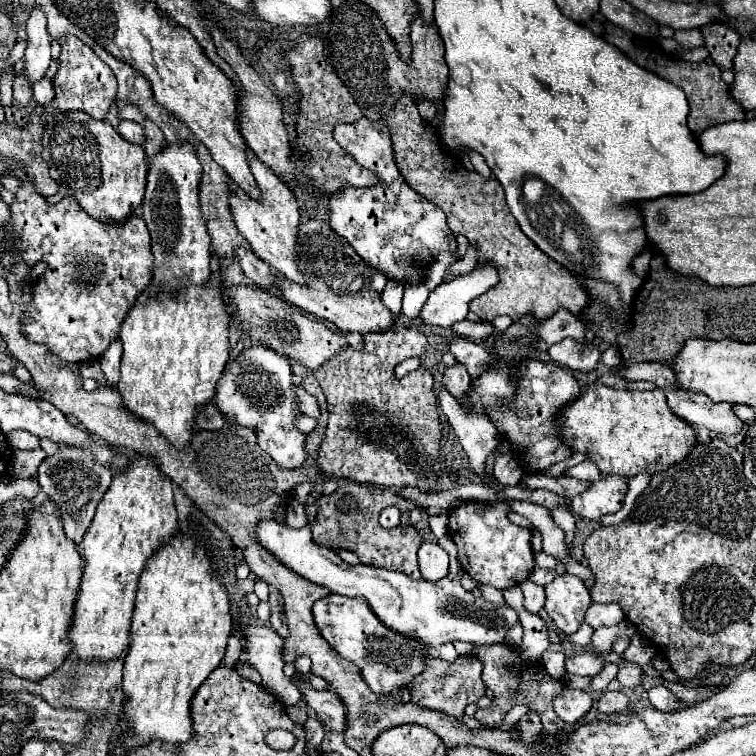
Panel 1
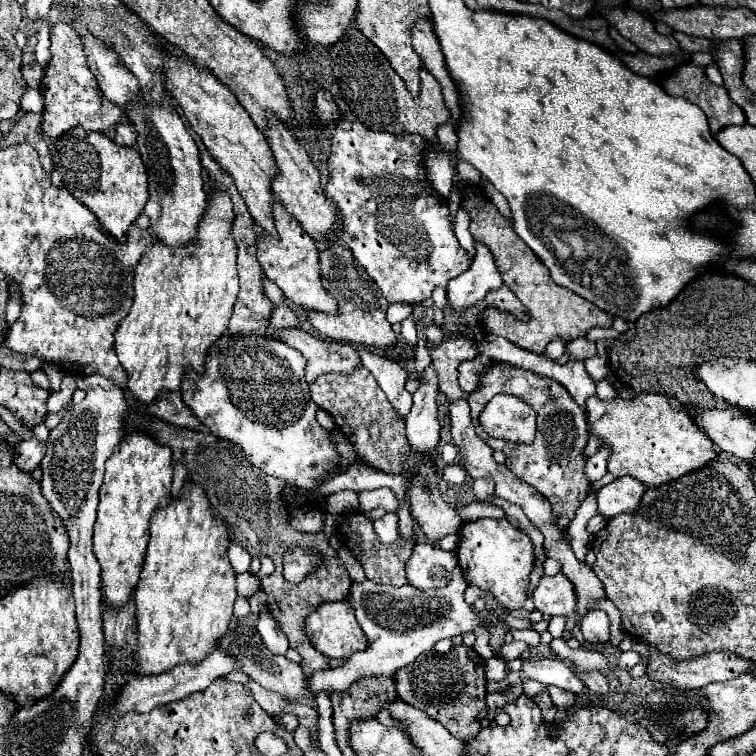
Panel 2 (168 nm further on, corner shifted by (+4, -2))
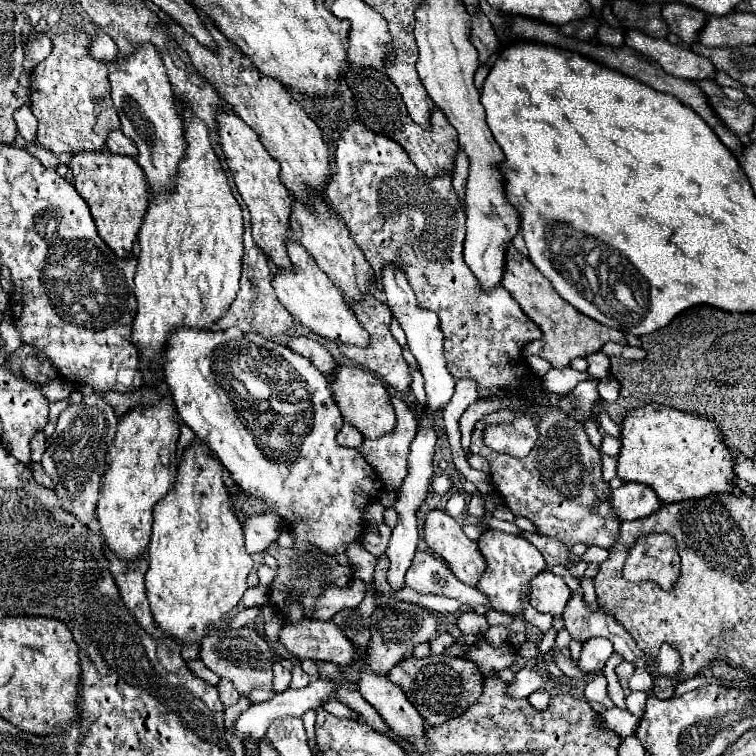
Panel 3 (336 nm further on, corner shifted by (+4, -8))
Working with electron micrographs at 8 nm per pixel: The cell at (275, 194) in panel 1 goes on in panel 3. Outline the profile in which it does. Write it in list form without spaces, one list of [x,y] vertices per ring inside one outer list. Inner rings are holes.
[[[287,241],[287,249],[289,249],[289,257],[291,257],[295,271],[279,271],[279,275],[273,277],[273,287],[275,287],[275,293],[281,301],[281,305],[297,321],[301,321],[307,329],[311,329],[319,337],[325,337],[325,339],[335,341],[335,343],[367,347],[369,345],[369,333],[361,327],[355,313],[345,303],[343,293],[339,293],[339,289],[335,289],[335,285],[315,265],[315,261],[311,261],[311,255],[299,243]]]

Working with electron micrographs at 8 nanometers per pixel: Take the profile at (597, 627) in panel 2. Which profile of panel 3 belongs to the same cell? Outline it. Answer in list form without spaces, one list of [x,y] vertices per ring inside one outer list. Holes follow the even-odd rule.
[[[593,637],[591,641],[585,641],[579,661],[577,661],[577,667],[585,677],[591,677],[605,667],[605,663],[611,655],[613,655],[611,641],[603,639],[603,637]]]

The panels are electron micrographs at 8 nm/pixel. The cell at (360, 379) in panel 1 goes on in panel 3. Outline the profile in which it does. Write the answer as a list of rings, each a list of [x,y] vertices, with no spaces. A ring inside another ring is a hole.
[[[429,511],[427,519],[425,519],[425,527],[423,527],[423,537],[425,537],[425,543],[429,545],[429,549],[449,565],[449,569],[455,573],[455,577],[461,583],[465,583],[469,587],[477,587],[483,571],[487,569],[487,561],[483,559],[483,555],[479,551],[479,545],[473,543],[463,533],[461,525],[453,517],[449,517],[443,511]]]

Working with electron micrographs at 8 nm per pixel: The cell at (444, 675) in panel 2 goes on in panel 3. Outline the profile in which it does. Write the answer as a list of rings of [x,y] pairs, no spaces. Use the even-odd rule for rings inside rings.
[[[431,655],[425,659],[405,657],[399,661],[399,665],[389,669],[387,677],[391,683],[399,685],[405,691],[407,699],[415,705],[425,723],[435,727],[465,713],[467,707],[471,707],[481,697],[485,681],[479,667],[475,667],[469,659],[447,655]]]

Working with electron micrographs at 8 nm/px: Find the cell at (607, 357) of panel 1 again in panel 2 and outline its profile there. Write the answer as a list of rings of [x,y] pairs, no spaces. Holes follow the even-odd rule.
[[[591,357],[585,361],[585,369],[595,381],[601,381],[609,373],[609,361],[605,357]]]

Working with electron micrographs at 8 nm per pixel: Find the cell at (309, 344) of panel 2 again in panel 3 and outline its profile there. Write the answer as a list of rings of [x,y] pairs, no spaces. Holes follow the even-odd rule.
[[[339,365],[331,383],[331,391],[335,393],[335,399],[341,407],[343,419],[347,423],[353,423],[367,439],[379,439],[381,435],[387,435],[395,429],[395,409],[391,403],[391,397],[387,393],[387,387],[381,379],[367,373],[361,367],[345,367]]]

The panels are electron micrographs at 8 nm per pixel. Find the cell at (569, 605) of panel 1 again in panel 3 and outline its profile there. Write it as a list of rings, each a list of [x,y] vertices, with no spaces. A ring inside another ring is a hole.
[[[543,571],[531,581],[531,605],[539,613],[551,613],[553,617],[559,617],[571,597],[569,587],[565,585],[563,577]]]

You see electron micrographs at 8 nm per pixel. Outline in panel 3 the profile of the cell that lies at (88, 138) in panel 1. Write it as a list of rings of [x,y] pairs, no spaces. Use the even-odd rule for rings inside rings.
[[[105,151],[95,153],[75,153],[69,159],[69,169],[73,175],[73,185],[77,193],[87,201],[93,221],[97,225],[99,237],[113,249],[117,257],[125,257],[133,243],[137,241],[137,233],[149,205],[149,185],[143,169],[135,159],[113,155]]]

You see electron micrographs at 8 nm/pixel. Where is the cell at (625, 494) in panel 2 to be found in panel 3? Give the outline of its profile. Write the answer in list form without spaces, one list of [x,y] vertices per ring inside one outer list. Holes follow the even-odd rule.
[[[625,483],[613,491],[613,509],[621,519],[633,521],[657,513],[661,507],[659,497],[643,483]]]

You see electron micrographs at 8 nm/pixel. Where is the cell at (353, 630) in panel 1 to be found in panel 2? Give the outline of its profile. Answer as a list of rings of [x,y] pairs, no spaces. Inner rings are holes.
[[[349,601],[321,603],[309,615],[305,627],[315,647],[327,657],[349,659],[353,653],[367,649],[367,637]]]

